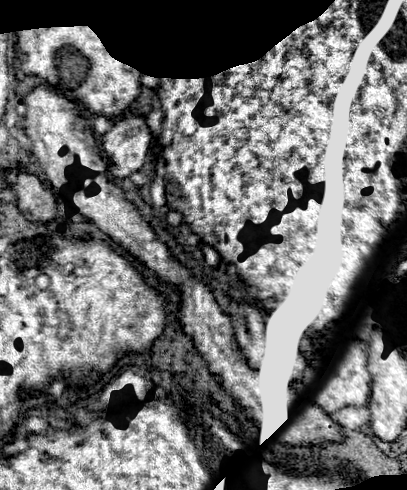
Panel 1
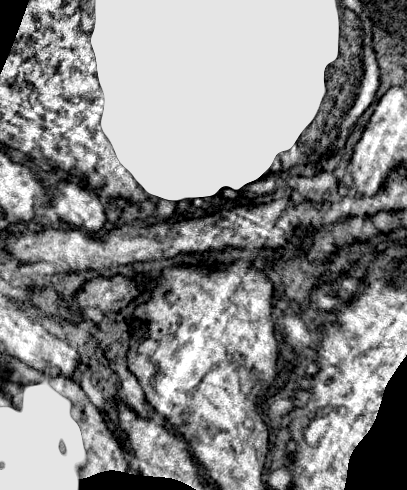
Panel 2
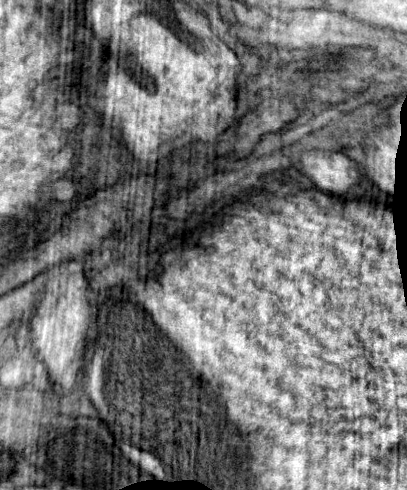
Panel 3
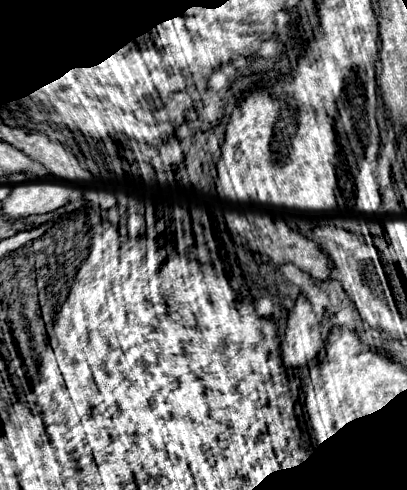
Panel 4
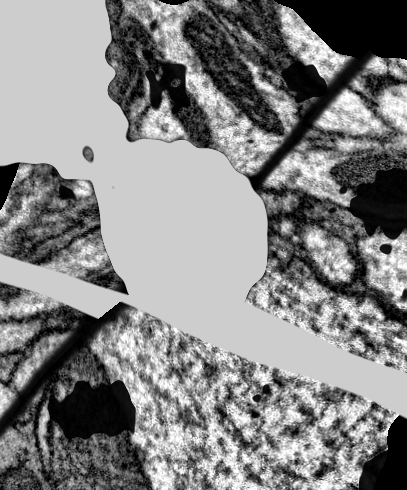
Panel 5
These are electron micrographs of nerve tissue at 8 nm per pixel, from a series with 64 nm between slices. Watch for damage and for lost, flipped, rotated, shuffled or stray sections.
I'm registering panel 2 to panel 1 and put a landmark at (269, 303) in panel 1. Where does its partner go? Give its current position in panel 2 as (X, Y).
(282, 159)

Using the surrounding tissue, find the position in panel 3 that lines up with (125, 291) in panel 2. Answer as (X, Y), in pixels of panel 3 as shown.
(263, 117)

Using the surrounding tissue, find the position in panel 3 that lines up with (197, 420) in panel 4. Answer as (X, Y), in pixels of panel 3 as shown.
(332, 297)

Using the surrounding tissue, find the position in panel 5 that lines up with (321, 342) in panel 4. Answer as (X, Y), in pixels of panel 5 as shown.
(361, 260)

